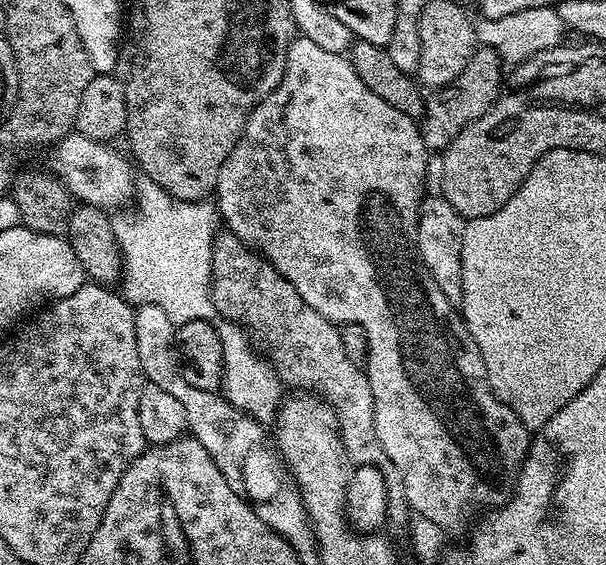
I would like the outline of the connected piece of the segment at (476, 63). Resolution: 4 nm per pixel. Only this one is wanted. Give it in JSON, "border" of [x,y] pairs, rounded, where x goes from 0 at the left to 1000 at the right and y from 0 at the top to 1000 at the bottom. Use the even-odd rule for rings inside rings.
{"border":[[[805,81],[785,83],[774,113],[767,117],[754,140],[724,159],[713,161],[700,175],[693,230],[706,267],[728,269],[739,262],[766,225],[790,211],[818,181],[830,163],[827,156],[830,122],[833,120],[828,103],[817,87]]]}

